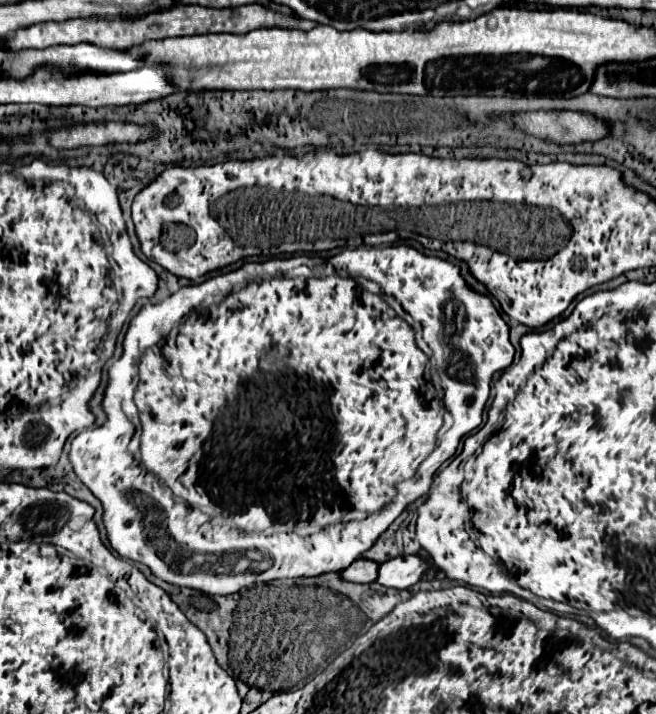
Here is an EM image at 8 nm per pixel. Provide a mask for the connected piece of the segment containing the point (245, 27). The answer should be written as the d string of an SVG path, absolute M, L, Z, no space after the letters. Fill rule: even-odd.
M175 5L171 9L149 13L139 21L115 21L115 19L71 19L63 23L37 23L25 29L17 29L15 35L7 39L11 49L29 49L29 47L49 47L49 45L71 45L71 43L95 43L105 49L129 49L133 45L141 45L149 39L165 39L179 35L203 35L203 33L247 33L259 27L295 27L295 29L313 29L315 23L307 19L285 17L275 11L267 11L263 5L243 5L229 9L209 9L199 5Z

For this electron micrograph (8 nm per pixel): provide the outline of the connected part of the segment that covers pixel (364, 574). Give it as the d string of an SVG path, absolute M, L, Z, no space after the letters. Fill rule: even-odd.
M359 559L355 565L351 565L351 569L345 569L341 577L355 583L373 583L379 577L379 563L371 559Z

